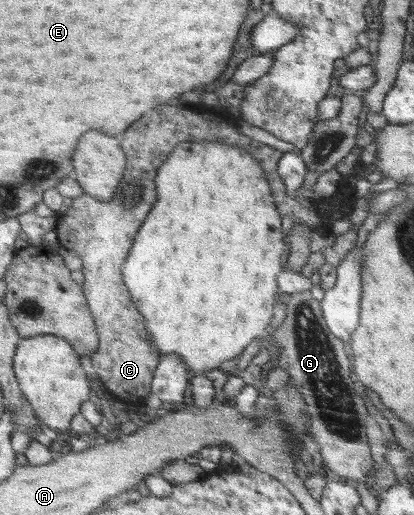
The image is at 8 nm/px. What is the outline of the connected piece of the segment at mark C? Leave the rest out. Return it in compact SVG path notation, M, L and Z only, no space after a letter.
M163 105L159 113L151 113L147 115L147 119L143 117L143 121L135 121L133 129L127 129L127 133L123 133L121 147L126 153L128 165L114 199L102 203L97 198L84 194L74 200L72 207L57 225L59 241L68 249L74 250L83 260L85 281L82 289L89 301L99 336L102 337L102 345L91 355L91 363L104 389L117 401L125 404L143 405L143 399L151 393L154 371L159 365L161 354L157 347L151 345L153 337L147 331L145 319L125 287L122 264L130 254L130 248L143 221L146 221L158 201L155 177L158 177L159 169L176 149L176 145L200 143L204 140L229 143L232 147L246 150L262 167L279 213L291 214L297 207L298 201L294 200L294 196L286 195L286 186L278 174L279 161L284 155L279 149L246 138L238 131L235 120L223 111L203 109L201 113L196 113L189 109Z

